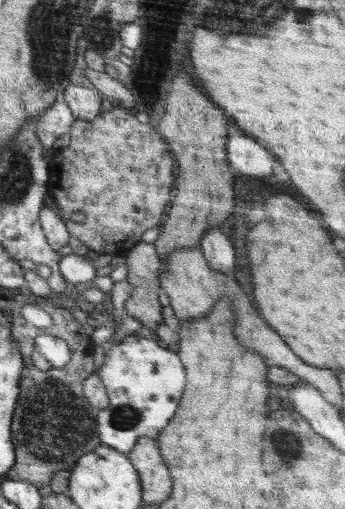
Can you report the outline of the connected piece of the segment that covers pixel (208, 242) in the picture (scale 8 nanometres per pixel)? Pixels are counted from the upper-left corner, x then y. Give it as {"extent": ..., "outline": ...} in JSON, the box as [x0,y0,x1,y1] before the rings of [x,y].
{"extent":[201,227,234,275],"outline":[[[218,227],[209,229],[201,239],[201,252],[204,254],[208,267],[224,275],[234,270],[234,246],[228,239],[228,233]]]}

